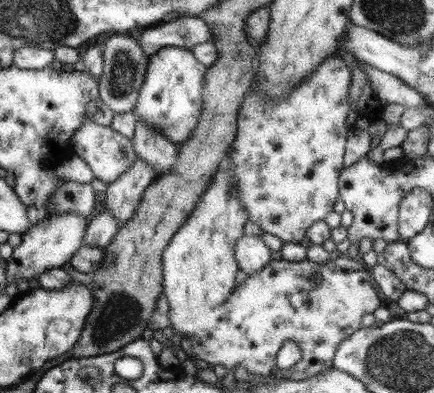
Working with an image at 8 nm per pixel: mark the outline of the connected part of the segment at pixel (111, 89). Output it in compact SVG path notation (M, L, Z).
M134 33L113 34L101 41L102 74L98 78L98 94L114 114L125 114L136 106L141 84L147 72L148 59L143 57Z

